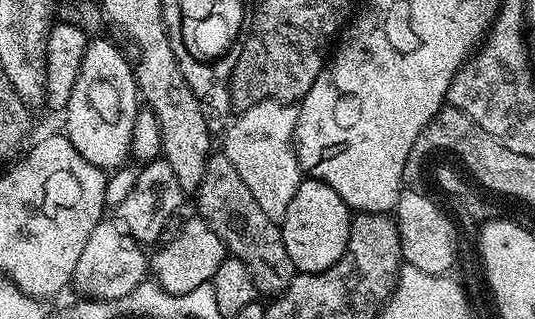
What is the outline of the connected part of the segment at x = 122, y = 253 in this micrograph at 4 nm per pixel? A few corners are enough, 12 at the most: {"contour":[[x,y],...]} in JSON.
{"contour":[[115,221],[92,230],[73,287],[122,300],[145,280],[141,244]]}

